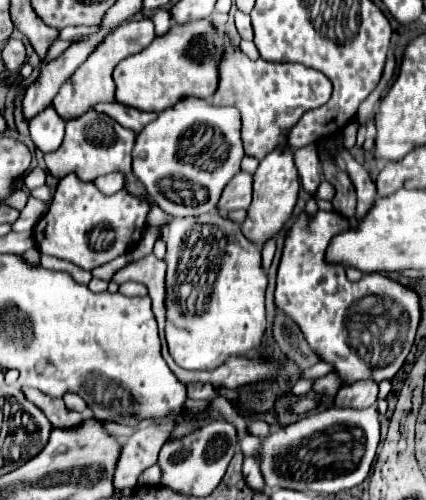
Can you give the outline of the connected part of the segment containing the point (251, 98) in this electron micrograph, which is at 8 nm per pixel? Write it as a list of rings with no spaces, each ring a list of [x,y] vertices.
[[[228,42],[228,50],[222,52],[224,56],[218,62],[218,90],[210,98],[214,106],[234,106],[240,110],[242,116],[242,142],[246,156],[252,156],[256,160],[262,160],[272,150],[288,150],[288,132],[290,128],[300,120],[300,116],[306,110],[318,108],[330,100],[332,94],[332,82],[318,70],[308,68],[304,64],[294,62],[268,62],[268,60],[250,60],[240,48],[234,48],[232,42]]]

